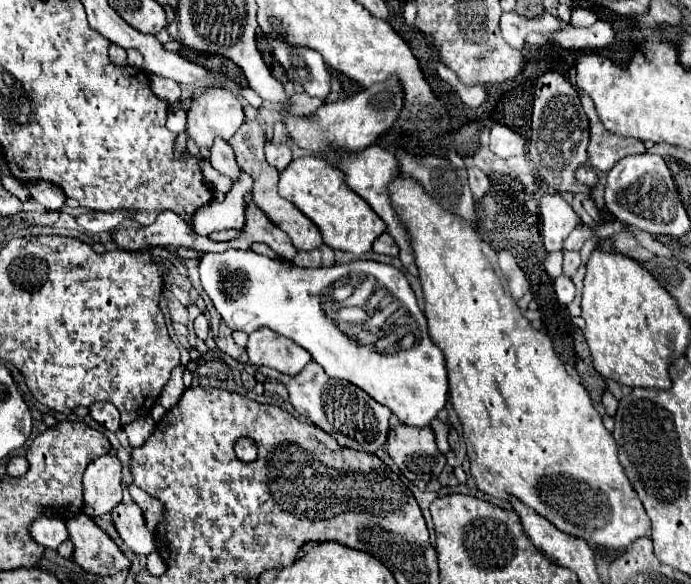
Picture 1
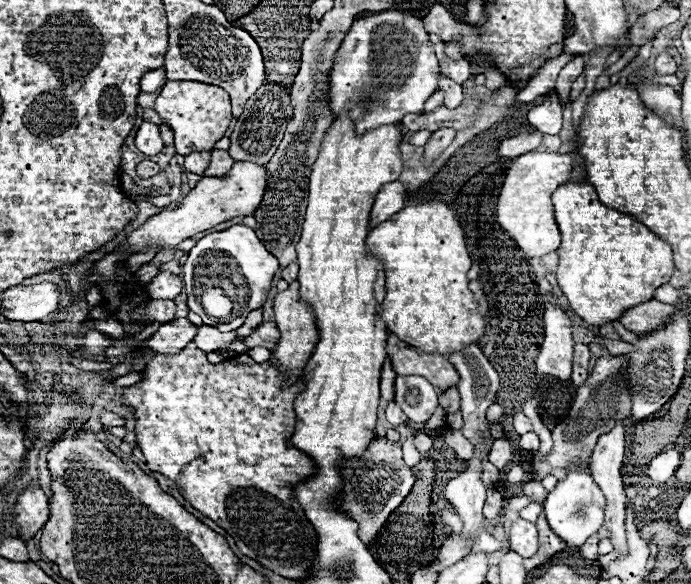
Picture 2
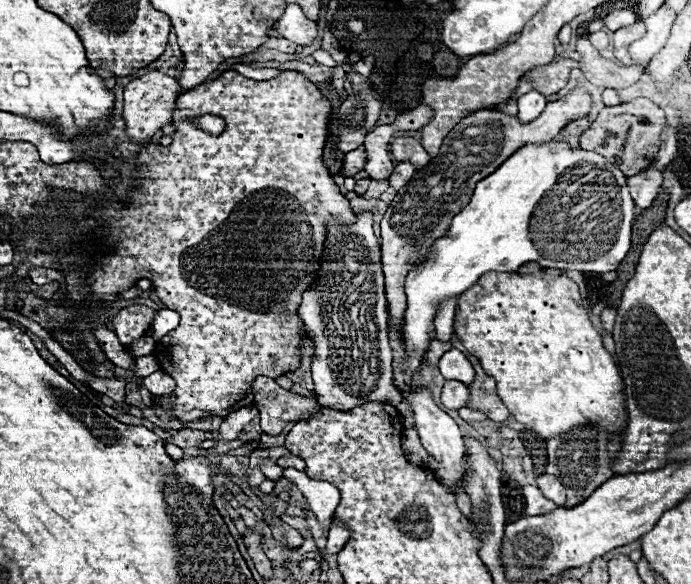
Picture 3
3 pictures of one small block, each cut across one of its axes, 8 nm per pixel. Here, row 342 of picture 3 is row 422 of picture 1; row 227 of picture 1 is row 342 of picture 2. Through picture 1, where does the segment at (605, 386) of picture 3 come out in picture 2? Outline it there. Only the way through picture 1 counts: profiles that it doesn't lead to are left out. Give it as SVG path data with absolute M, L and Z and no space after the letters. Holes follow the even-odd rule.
M424 202L424 204L418 204L418 206L406 206L406 208L402 208L402 210L396 212L390 220L378 224L378 228L374 228L374 230L368 234L368 238L366 238L366 252L368 252L370 256L380 258L380 262L384 264L386 294L384 294L384 300L382 300L382 304L380 304L380 318L386 322L388 330L390 330L392 334L396 334L396 336L398 336L400 340L404 340L406 344L420 348L420 350L426 352L426 354L444 354L444 356L448 356L450 352L456 352L456 350L466 348L466 344L474 344L474 342L480 340L480 336L482 336L484 330L486 330L486 318L484 318L484 316L478 316L478 304L474 302L472 292L470 292L470 288L468 288L468 278L466 278L466 274L468 274L468 270L470 270L470 256L468 256L468 250L466 250L464 232L462 232L462 228L460 228L458 220L454 218L452 210L450 210L444 202Z

